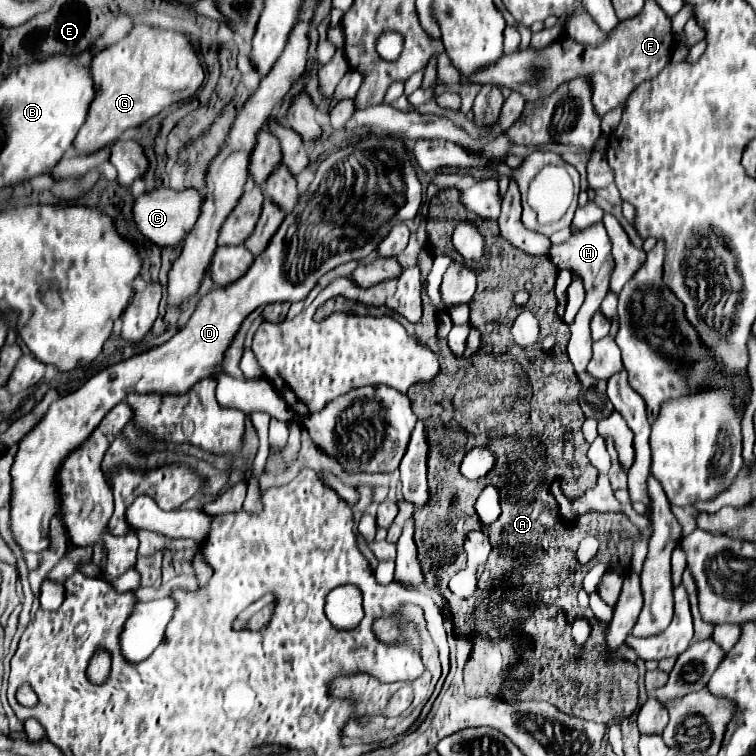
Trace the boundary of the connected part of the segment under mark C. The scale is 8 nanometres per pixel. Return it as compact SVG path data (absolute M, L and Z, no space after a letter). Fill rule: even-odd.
M161 188L161 190L153 190L147 192L139 198L135 198L133 202L133 222L137 226L137 230L155 246L175 246L179 242L183 242L183 238L187 236L187 232L193 228L193 224L197 222L199 210L201 210L201 194L193 188L189 190L181 190L181 192L173 192L169 188Z

